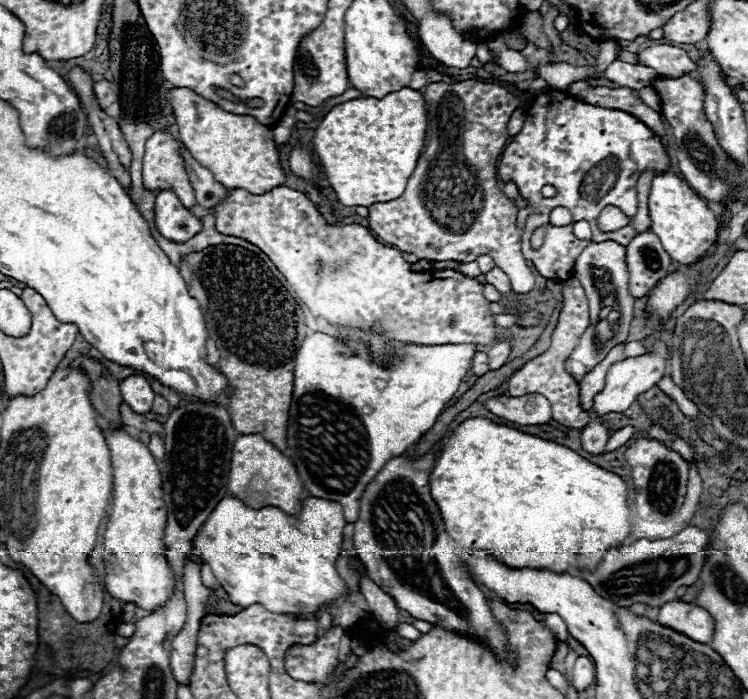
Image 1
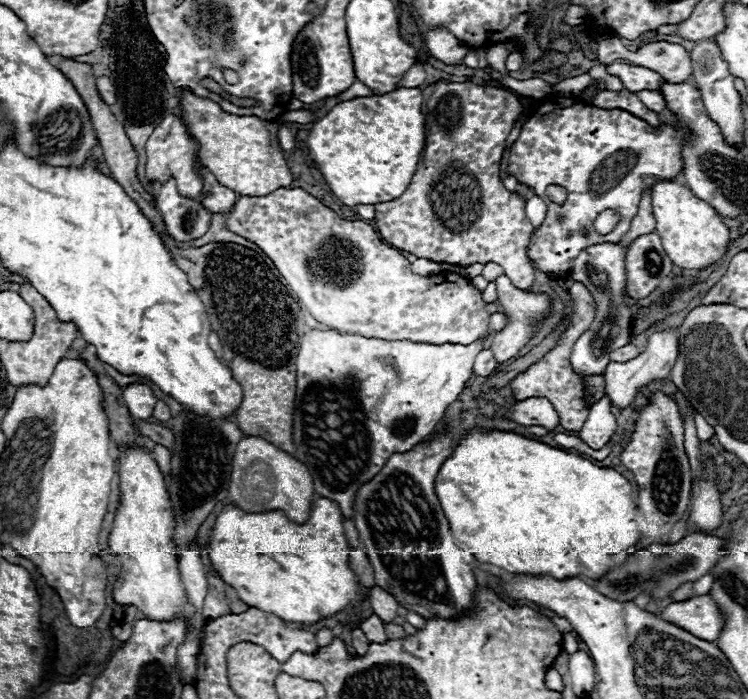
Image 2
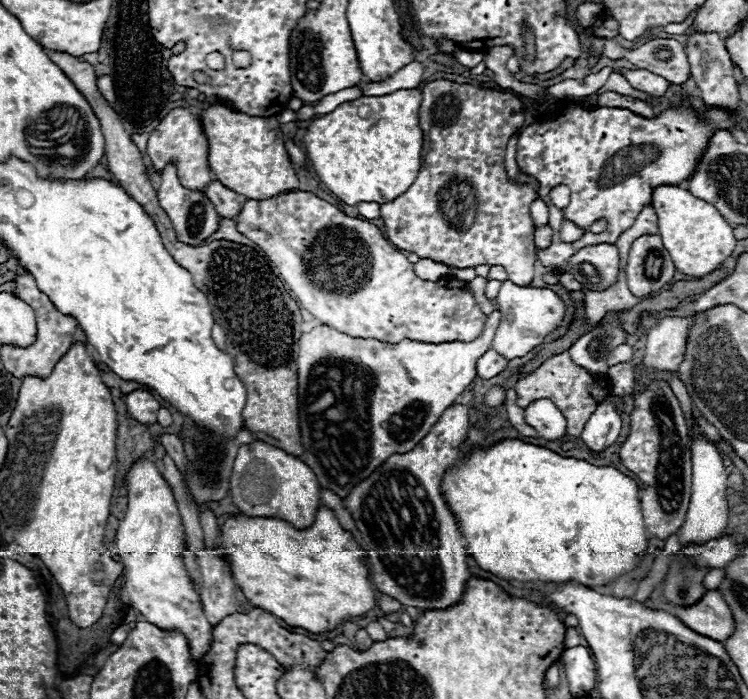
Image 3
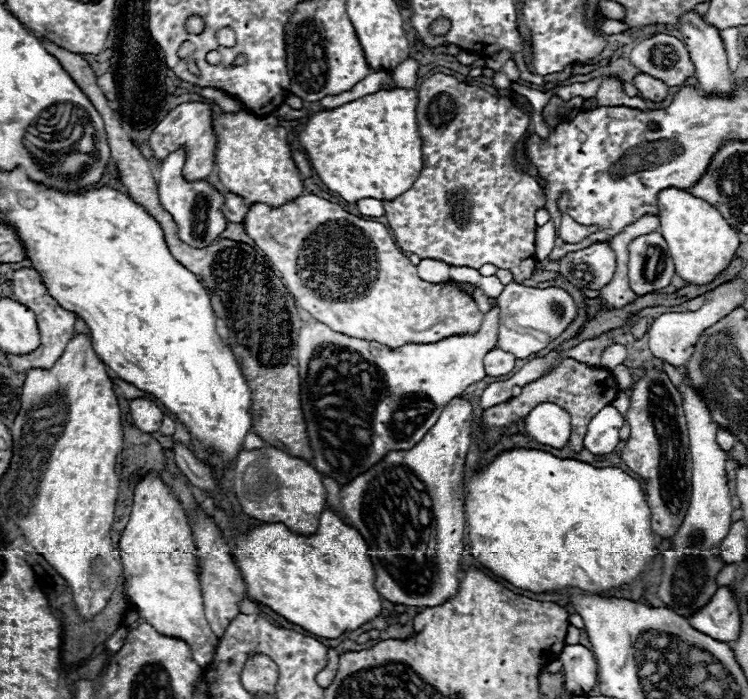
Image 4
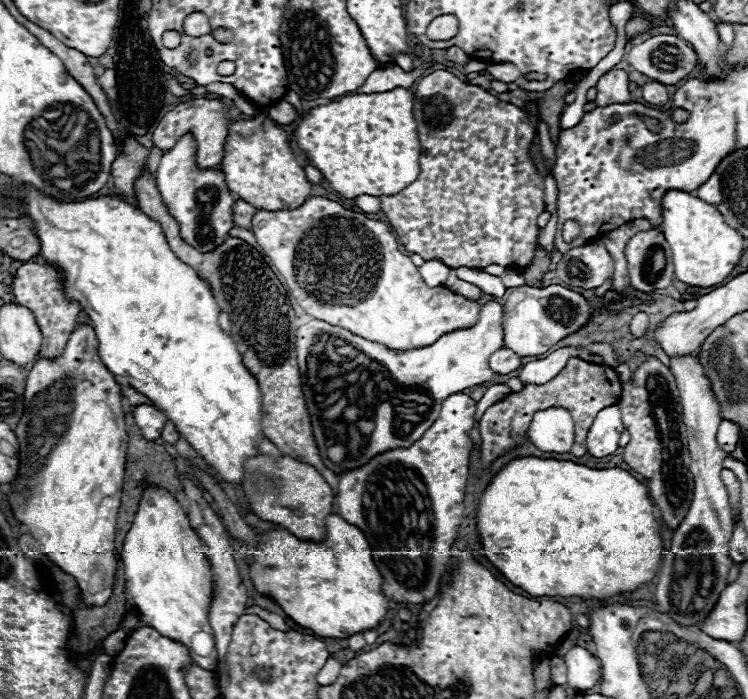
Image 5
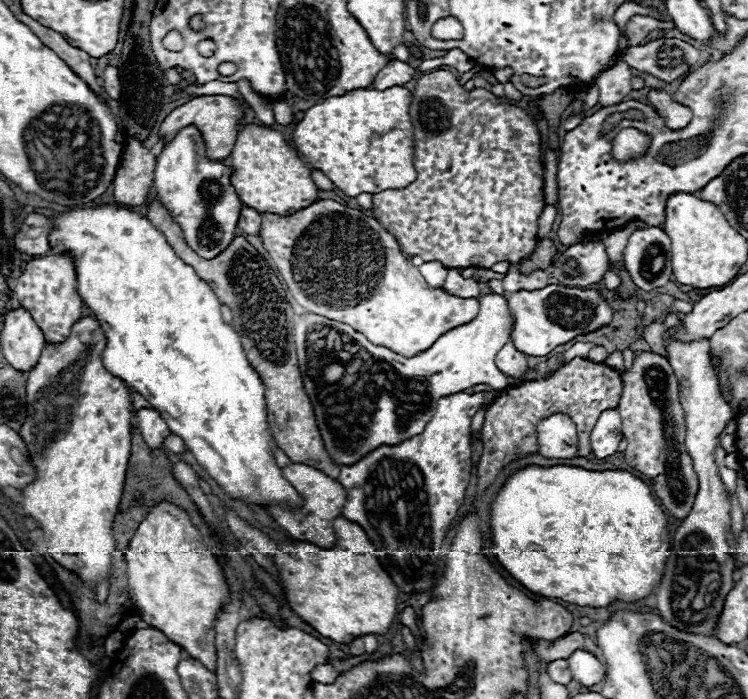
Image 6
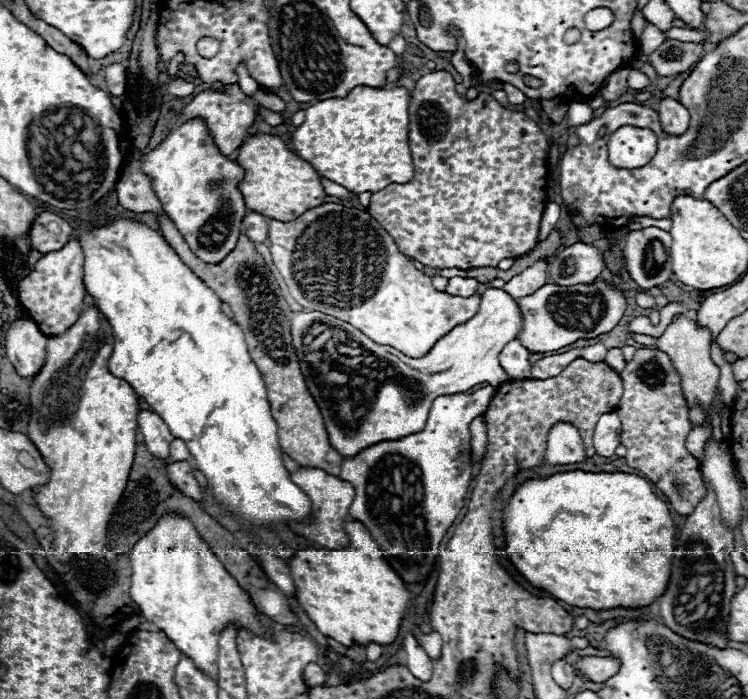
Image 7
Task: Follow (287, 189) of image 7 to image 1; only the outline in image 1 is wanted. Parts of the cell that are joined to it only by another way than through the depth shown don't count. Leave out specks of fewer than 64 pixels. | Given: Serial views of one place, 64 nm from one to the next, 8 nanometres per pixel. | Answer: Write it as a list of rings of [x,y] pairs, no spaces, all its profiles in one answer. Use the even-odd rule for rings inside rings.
[[[172,88],[170,106],[178,126],[178,138],[188,152],[204,164],[226,188],[244,188],[250,194],[264,194],[284,182],[278,148],[270,126],[258,124],[252,116],[238,116],[222,110],[190,88]]]

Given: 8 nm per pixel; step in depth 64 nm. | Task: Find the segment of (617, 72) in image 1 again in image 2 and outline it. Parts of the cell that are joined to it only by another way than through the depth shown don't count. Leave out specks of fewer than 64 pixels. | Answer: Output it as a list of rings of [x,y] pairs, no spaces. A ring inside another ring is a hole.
[[[614,62],[610,66],[606,66],[610,76],[620,78],[620,82],[624,84],[624,88],[628,88],[630,92],[640,92],[640,90],[660,90],[660,84],[664,84],[664,78],[660,74],[656,74],[650,68],[644,66],[632,66],[626,62]]]

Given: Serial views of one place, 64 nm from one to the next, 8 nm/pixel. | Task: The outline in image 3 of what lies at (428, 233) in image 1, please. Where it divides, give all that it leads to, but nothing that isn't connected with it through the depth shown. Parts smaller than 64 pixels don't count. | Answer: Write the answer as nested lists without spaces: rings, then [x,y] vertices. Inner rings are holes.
[[[434,80],[424,84],[422,88],[422,104],[420,104],[420,128],[424,132],[424,148],[422,148],[422,166],[420,174],[416,176],[414,184],[396,200],[380,204],[380,218],[384,222],[386,238],[400,250],[416,252],[420,258],[432,258],[436,262],[444,262],[456,268],[472,268],[480,264],[498,264],[508,272],[508,280],[516,286],[528,286],[534,280],[534,262],[536,262],[536,248],[534,248],[534,224],[530,220],[530,204],[538,196],[530,186],[518,186],[508,182],[506,168],[504,168],[504,150],[514,132],[520,132],[524,126],[524,106],[512,92],[498,92],[488,88],[476,88],[472,84],[456,84],[450,80]]]

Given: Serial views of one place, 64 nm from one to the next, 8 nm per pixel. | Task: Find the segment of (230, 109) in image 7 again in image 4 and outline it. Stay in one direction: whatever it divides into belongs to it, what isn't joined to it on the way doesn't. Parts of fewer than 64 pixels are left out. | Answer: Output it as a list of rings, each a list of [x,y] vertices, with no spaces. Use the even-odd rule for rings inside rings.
[[[188,102],[180,104],[174,110],[166,114],[166,118],[154,128],[148,140],[154,158],[164,160],[168,154],[176,152],[178,148],[184,148],[186,152],[186,162],[182,168],[182,176],[186,182],[196,182],[196,180],[206,180],[214,172],[214,152],[216,152],[216,136],[212,130],[212,108],[202,102]]]

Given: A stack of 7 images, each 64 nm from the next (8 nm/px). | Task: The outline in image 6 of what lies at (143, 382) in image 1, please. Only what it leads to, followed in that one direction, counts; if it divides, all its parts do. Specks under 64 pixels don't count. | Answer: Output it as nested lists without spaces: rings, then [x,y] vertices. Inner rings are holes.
[[[140,408],[134,414],[134,420],[142,432],[142,438],[146,440],[146,444],[150,448],[160,448],[164,438],[168,436],[168,424],[164,422],[164,418],[160,416],[160,412],[152,410],[152,408]]]

